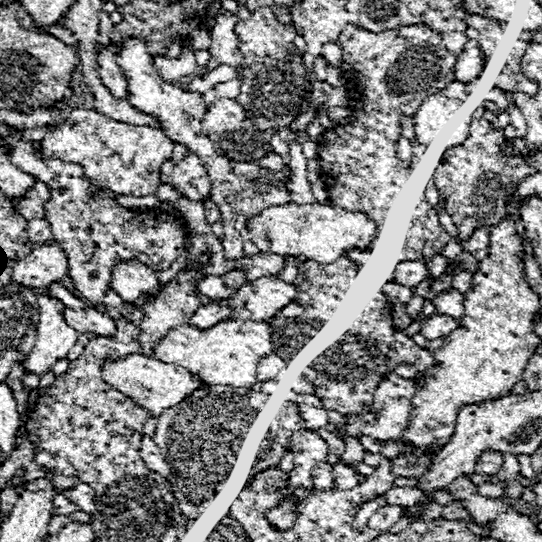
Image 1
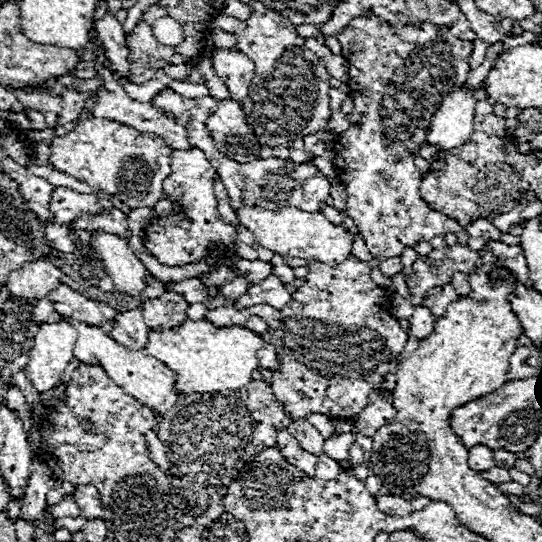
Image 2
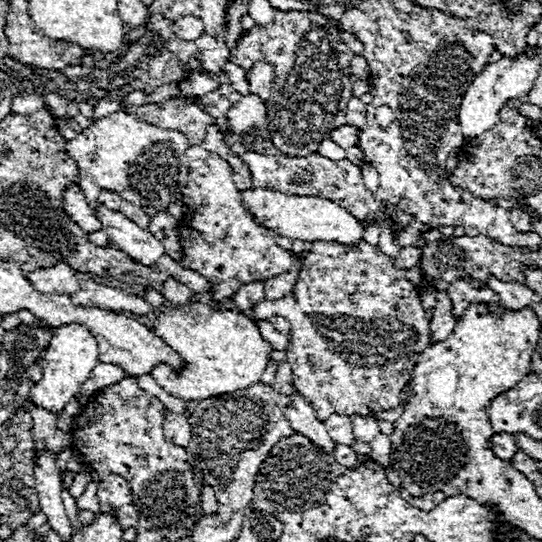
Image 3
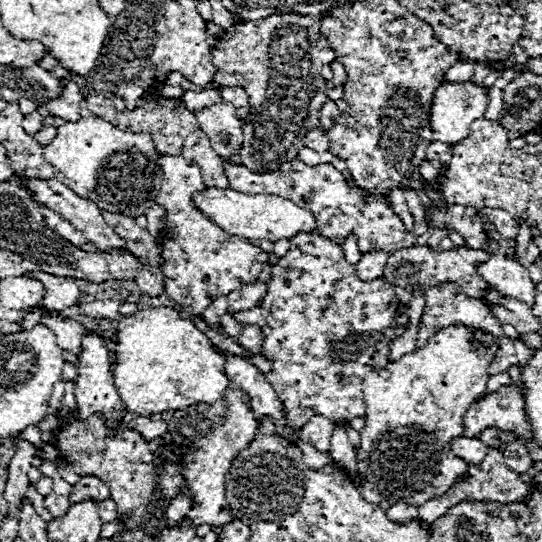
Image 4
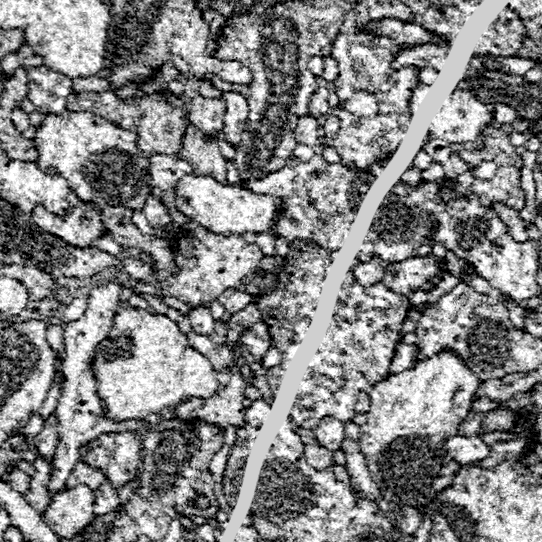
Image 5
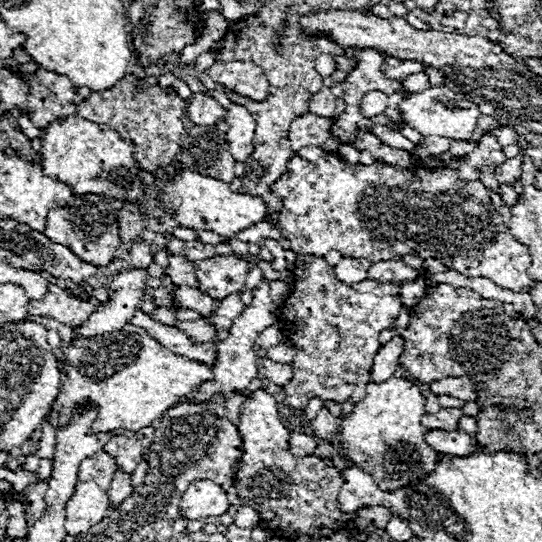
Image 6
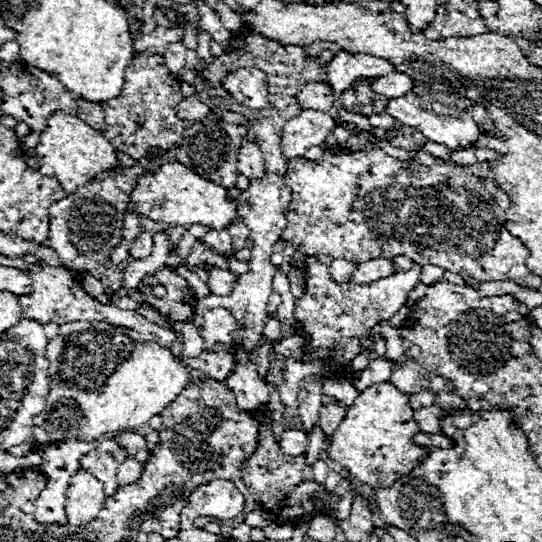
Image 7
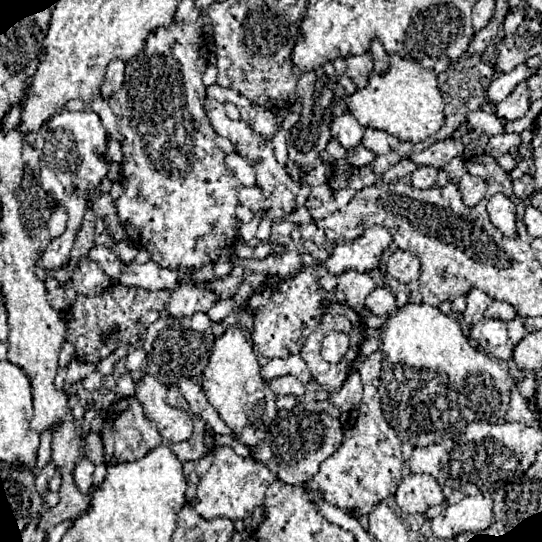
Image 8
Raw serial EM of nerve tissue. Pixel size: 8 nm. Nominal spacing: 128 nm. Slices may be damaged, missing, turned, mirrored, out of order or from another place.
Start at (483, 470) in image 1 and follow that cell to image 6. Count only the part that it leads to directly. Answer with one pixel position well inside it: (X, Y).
(460, 445)

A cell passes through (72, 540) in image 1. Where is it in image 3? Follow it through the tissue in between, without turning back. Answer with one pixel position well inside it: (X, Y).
(127, 517)

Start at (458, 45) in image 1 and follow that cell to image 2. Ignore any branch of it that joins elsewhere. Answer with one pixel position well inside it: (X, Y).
(398, 77)

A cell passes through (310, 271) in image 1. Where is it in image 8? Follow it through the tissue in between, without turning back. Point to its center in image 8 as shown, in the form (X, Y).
(280, 190)

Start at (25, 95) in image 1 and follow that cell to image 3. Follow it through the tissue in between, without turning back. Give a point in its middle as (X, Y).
(29, 48)

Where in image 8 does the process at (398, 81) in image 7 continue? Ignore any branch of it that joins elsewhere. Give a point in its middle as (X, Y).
(57, 224)

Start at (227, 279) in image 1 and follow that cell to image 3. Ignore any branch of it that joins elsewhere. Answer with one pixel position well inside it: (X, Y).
(249, 294)

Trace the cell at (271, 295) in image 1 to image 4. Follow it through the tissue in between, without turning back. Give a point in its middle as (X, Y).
(243, 300)

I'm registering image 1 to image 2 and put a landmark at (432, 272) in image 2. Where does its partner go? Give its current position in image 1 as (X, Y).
(442, 278)

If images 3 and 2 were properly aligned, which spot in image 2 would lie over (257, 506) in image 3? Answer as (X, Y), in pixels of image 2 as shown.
(229, 512)

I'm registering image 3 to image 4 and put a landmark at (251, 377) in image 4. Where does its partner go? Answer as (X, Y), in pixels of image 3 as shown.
(277, 371)

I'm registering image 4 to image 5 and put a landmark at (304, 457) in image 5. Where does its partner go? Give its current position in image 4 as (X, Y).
(296, 453)

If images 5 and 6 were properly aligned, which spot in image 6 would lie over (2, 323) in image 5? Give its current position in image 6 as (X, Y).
(9, 327)

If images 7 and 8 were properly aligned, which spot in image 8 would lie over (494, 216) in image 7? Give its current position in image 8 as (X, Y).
(141, 63)

